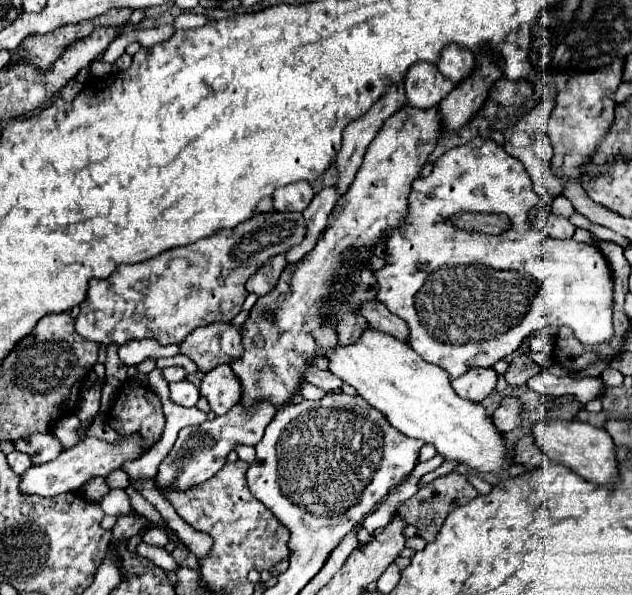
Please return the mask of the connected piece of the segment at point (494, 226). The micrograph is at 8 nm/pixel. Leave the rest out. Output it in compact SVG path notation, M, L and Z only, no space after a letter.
M472 212L458 214L458 216L452 218L452 222L458 228L476 230L476 232L484 232L484 234L500 234L500 232L508 230L508 226L510 226L506 216L500 216L500 214L472 214Z

